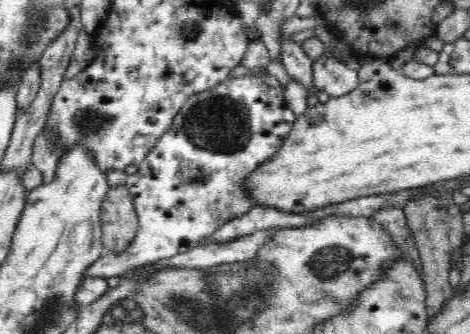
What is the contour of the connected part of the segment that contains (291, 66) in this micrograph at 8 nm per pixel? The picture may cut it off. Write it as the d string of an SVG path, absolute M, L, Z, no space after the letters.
M280 32L280 41L282 41L282 55L283 62L289 78L299 82L310 94L317 94L320 90L314 87L312 83L312 68L314 59L304 52L300 43L295 43L288 37L282 36Z

